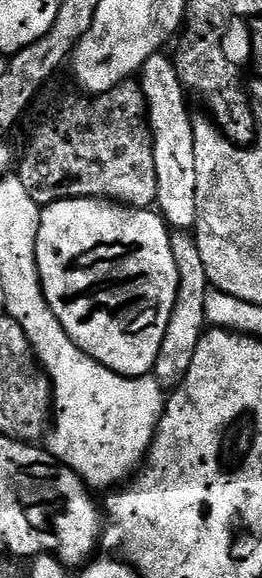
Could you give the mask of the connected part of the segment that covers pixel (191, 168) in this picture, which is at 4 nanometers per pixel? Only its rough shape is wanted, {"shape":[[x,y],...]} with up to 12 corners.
{"shape":[[174,61],[139,74],[153,133],[157,208],[197,221],[195,126]]}

